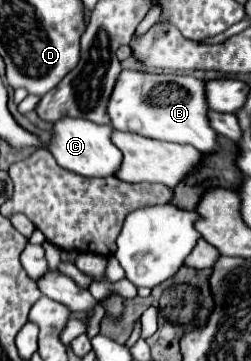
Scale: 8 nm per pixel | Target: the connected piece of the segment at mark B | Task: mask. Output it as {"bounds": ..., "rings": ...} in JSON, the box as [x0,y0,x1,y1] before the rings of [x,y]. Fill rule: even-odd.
{"bounds":[108,71,218,155],"rings":[[[122,71],[108,103],[112,127],[138,133],[150,139],[188,143],[198,151],[212,155],[218,145],[218,131],[210,125],[210,107],[206,99],[206,81],[192,75],[152,75],[140,71]]]}

